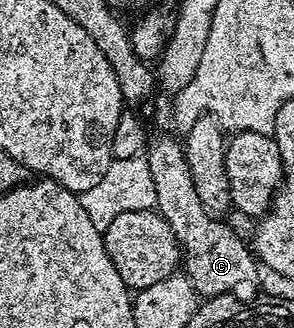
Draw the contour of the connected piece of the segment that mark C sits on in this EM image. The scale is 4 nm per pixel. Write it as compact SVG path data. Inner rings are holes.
M159 136L150 141L147 146L145 153L145 159L147 165L149 166L149 172L153 174L153 190L157 190L157 198L155 199L155 208L162 214L165 218L165 222L169 222L169 226L173 230L175 237L179 242L179 247L181 249L181 264L185 269L187 267L187 272L185 271L186 279L191 281L191 287L200 297L210 298L213 296L236 296L238 300L246 300L248 302L256 299L260 295L261 285L259 282L259 269L261 267L254 251L249 247L248 241L247 244L230 228L226 223L226 219L211 216L209 210L205 210L205 206L201 206L201 198L197 198L197 186L193 184L193 174L189 172L189 162L187 161L187 156L183 153L183 144L180 141L170 140L167 136Z

